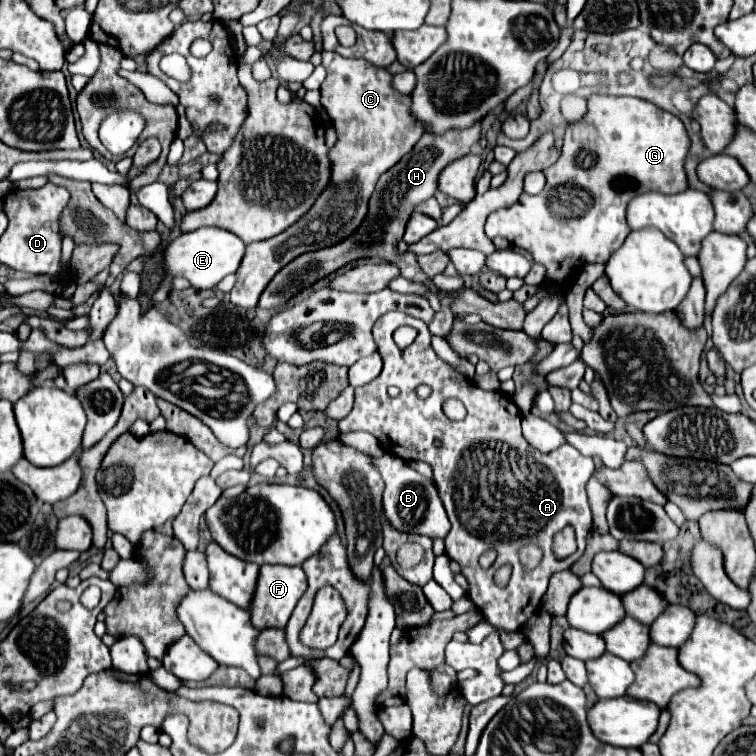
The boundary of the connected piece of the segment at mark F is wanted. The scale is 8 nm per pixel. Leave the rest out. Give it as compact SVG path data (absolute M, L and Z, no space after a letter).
M261 566L259 568L259 578L257 578L257 586L255 586L255 600L251 600L251 622L257 630L265 630L265 628L283 628L295 608L295 604L299 602L299 598L303 596L303 592L307 590L307 576L299 566Z

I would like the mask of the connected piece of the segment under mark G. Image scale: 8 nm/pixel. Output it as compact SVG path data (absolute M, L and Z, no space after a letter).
M591 94L587 98L585 116L565 126L559 160L543 170L547 178L545 188L535 196L521 194L511 208L489 214L485 222L485 234L489 238L507 238L511 246L527 250L533 256L533 262L547 270L537 292L523 302L523 310L531 312L551 294L561 296L557 316L545 324L541 332L543 340L551 344L571 342L571 326L563 296L563 286L569 274L559 274L561 264L565 260L603 264L603 260L607 260L631 232L625 220L625 208L637 194L649 190L677 194L687 190L683 168L687 152L689 136L677 116L641 98Z

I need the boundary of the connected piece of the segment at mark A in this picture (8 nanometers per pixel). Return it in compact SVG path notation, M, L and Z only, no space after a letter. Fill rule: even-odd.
M387 312L373 324L373 340L377 344L377 352L383 358L383 370L375 382L369 382L363 388L355 388L353 410L343 420L339 420L339 430L341 432L365 430L379 440L379 444L385 452L391 452L403 460L409 460L409 458L423 460L433 468L435 486L439 490L439 496L443 500L443 506L445 506L449 522L451 522L451 530L445 536L445 554L461 566L461 574L469 582L469 598L483 612L487 622L493 626L499 626L507 632L517 632L539 608L539 602L547 590L547 582L549 582L551 574L571 568L571 564L585 550L585 538L591 532L591 522L593 522L585 486L595 470L593 460L581 456L579 450L573 448L571 444L565 444L549 454L543 454L543 452L531 448L521 434L521 426L519 426L521 413L519 408L511 402L511 398L507 398L501 392L487 392L487 390L477 388L473 384L473 380L465 378L461 372L457 372L453 366L449 366L445 360L441 360L431 346L431 334L423 320L411 318L403 312ZM399 326L411 326L417 330L417 338L407 348L399 348L393 340L393 332ZM421 384L427 384L431 388L431 394L425 400L417 396L417 386L421 386ZM389 386L397 386L401 390L399 396L391 398L387 394ZM447 398L459 398L465 404L467 416L463 420L453 422L443 414L441 404ZM435 440L439 440L441 446L437 446ZM565 526L575 528L577 550L571 556L559 560L553 554L553 536L555 536L555 532L561 532ZM529 542L539 544L545 552L545 558L541 560L541 564L535 570L523 572L521 562L517 558L517 550ZM489 548L497 550L499 558L489 570L483 570L479 566L479 554L483 554ZM503 564L511 564L513 570L511 570L511 578L509 578L507 586L501 588L495 584L495 572Z

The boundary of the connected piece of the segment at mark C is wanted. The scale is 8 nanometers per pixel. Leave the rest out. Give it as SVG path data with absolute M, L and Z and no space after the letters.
M321 52L321 58L321 66L327 70L327 78L321 84L321 106L337 132L337 142L329 150L331 184L319 194L319 200L315 200L311 212L299 224L271 240L247 246L237 270L237 284L229 296L235 306L255 308L263 288L283 266L305 252L335 246L351 236L363 222L363 216L367 216L367 204L379 176L395 166L425 134L425 126L409 112L411 98L391 88L391 74L387 70L371 66L367 60L343 58L335 52Z

